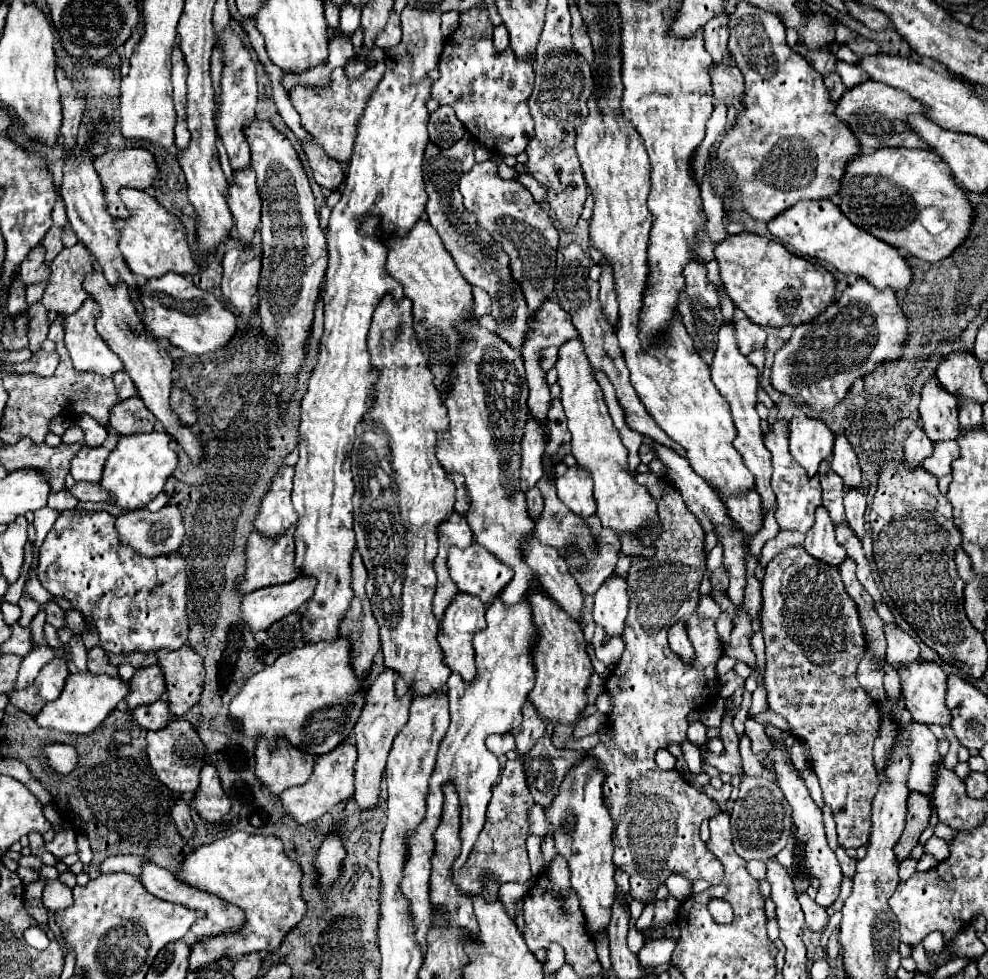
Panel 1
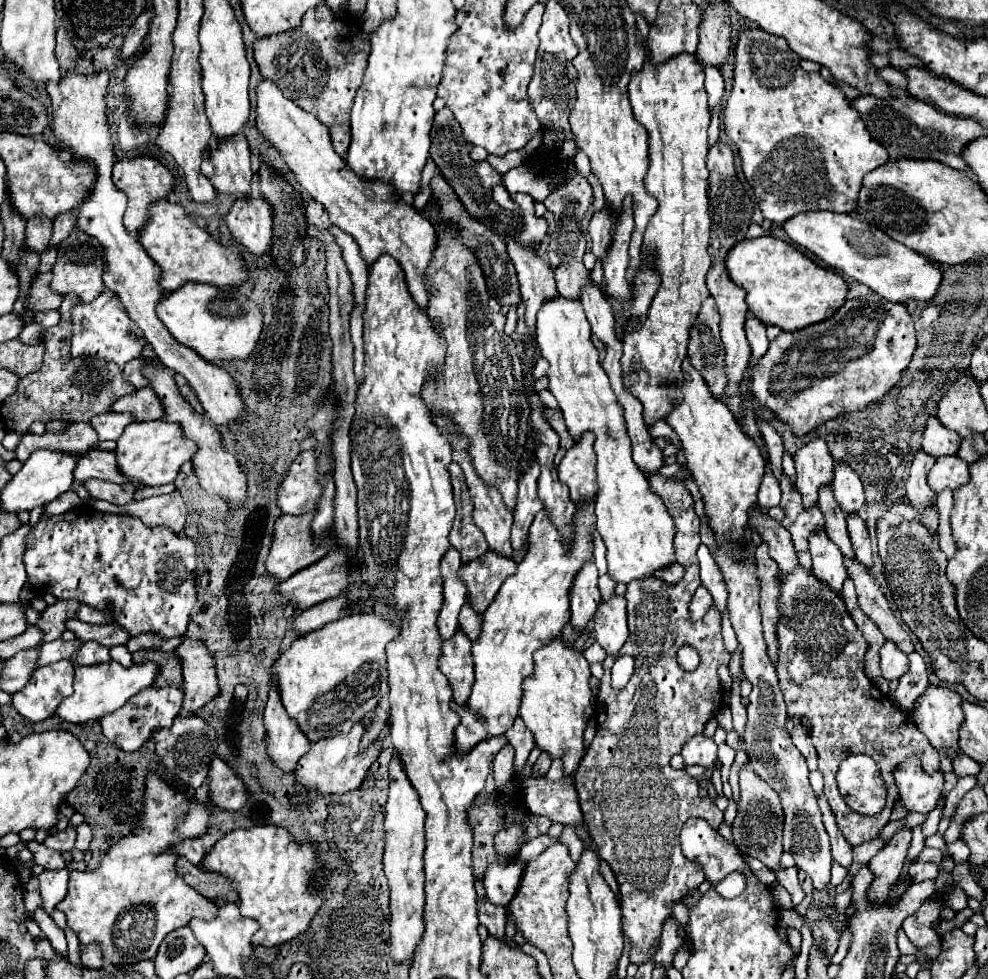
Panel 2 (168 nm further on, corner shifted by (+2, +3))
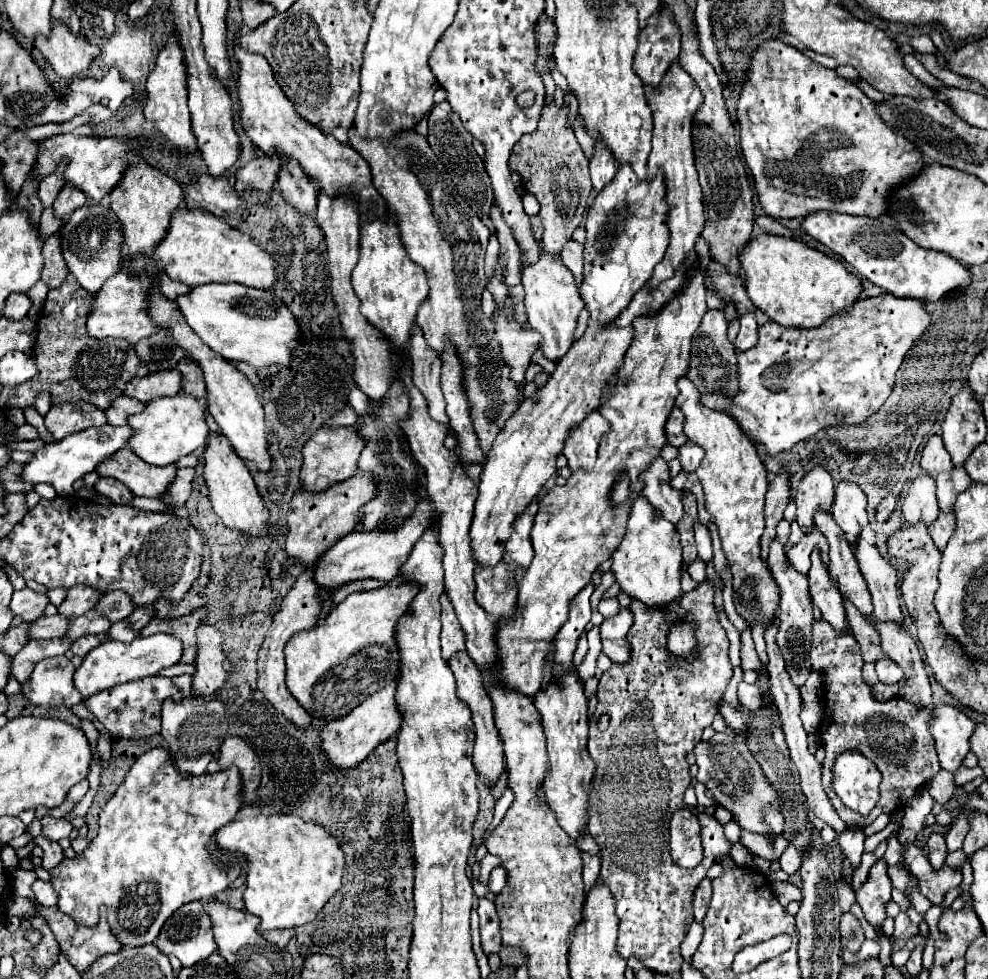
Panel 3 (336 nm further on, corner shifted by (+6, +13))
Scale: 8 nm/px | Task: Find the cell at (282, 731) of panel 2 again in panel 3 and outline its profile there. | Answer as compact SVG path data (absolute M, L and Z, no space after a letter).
M309 566L293 584L293 588L289 590L289 594L283 598L279 612L273 618L273 624L265 636L265 642L259 650L259 658L257 658L257 672L259 672L259 682L257 688L265 694L265 698L279 710L283 712L289 720L293 720L297 726L309 726L311 724L311 716L307 714L307 710L303 710L303 706L293 698L293 694L289 692L287 684L285 684L285 646L287 640L291 638L291 634L299 634L303 630L313 630L313 626L317 626L317 616L321 612L321 600L323 600L323 588L315 582L313 574L315 574L315 566Z

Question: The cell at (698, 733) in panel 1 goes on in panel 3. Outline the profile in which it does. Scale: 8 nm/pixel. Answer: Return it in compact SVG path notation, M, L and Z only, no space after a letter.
M733 732L715 734L709 742L699 742L695 746L695 758L699 766L697 782L705 784L713 794L713 806L723 806L733 814L733 822L741 830L761 834L767 838L777 838L783 834L783 814L779 808L779 794L769 786L759 762L753 758L751 750Z

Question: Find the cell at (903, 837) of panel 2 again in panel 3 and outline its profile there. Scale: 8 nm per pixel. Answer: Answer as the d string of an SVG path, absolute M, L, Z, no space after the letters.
M881 858L879 862L873 864L865 886L857 890L857 904L863 908L865 920L877 930L887 918L885 904L889 900L891 900L891 880L887 876L887 864Z

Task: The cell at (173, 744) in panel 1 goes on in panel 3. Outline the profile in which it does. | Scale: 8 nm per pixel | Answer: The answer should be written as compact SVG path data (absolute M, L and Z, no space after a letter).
M187 696L181 702L165 700L163 710L161 710L161 724L163 724L161 736L169 744L169 754L175 762L175 766L179 770L191 772L191 774L205 772L207 764L219 754L221 742L225 740L227 728L229 728L223 702L219 702L217 698L213 698L209 702L201 702L195 696Z

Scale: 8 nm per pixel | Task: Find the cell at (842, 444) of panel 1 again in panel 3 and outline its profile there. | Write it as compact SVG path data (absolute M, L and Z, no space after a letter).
M839 482L835 488L835 502L831 508L833 520L843 530L847 542L855 548L861 530L869 524L867 518L867 498L861 488L853 482Z

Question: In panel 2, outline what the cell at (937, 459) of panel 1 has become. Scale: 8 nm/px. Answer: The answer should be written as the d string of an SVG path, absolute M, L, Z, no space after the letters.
M957 454L941 456L935 466L929 470L929 488L933 492L941 492L943 488L955 490L957 486L969 482L969 468L967 462L961 460Z

